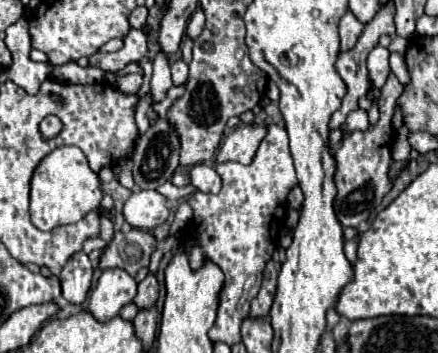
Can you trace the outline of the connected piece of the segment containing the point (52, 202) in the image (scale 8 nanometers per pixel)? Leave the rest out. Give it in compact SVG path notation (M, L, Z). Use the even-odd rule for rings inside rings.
M57 147L35 169L31 177L31 223L41 231L51 231L59 225L77 223L89 211L97 211L101 205L101 181L97 173L89 169L89 163L79 147Z

